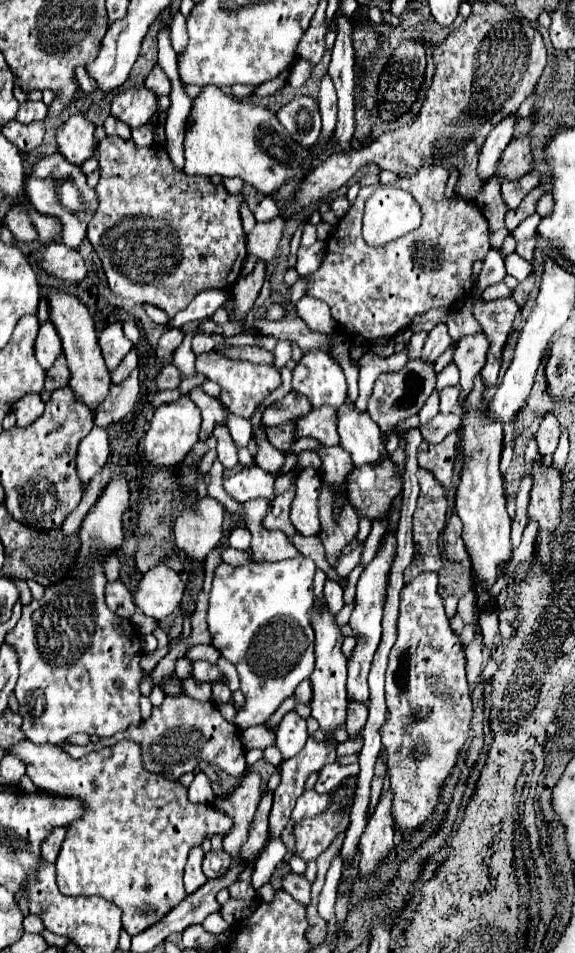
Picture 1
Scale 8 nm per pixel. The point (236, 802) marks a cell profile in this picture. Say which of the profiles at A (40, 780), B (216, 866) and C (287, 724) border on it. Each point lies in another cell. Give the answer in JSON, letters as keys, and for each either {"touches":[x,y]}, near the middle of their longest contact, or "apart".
{"A":{"touches":[226,815]},"B":{"touches":[227,852]},"C":"apart"}

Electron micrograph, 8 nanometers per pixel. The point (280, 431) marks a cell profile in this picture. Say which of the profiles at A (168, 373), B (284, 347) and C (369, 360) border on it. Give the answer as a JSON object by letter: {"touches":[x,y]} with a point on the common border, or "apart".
{"A":"apart","B":"apart","C":"apart"}

